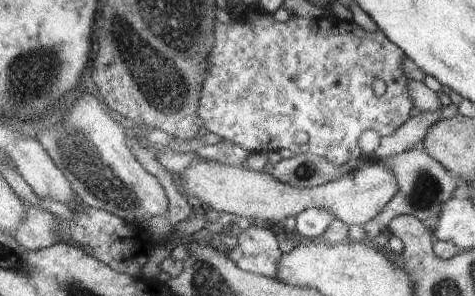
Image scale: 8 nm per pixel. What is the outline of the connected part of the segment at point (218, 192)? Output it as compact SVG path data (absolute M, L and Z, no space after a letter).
M195 160L182 173L170 173L176 189L189 197L198 206L199 211L225 211L245 217L251 222L255 219L267 221L271 227L280 227L287 217L295 217L309 208L327 210L346 226L364 226L382 212L398 190L395 176L381 161L367 162L338 180L303 189L276 180L267 170L258 172L243 166L228 166L221 162Z

